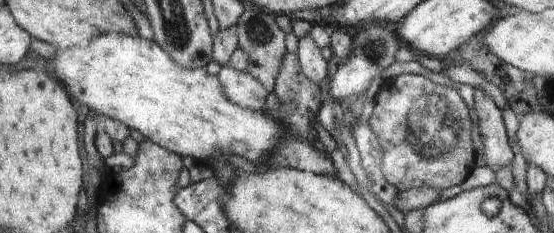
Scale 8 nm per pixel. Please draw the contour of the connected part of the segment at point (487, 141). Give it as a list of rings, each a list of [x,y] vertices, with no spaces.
[[[474,89],[474,102],[484,145],[482,154],[486,161],[485,166],[496,172],[500,167],[511,165],[514,156],[507,140],[501,109],[493,98],[481,89]]]

